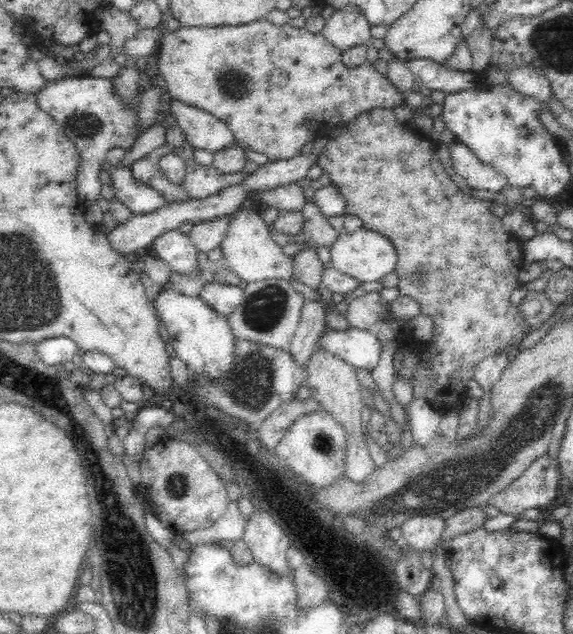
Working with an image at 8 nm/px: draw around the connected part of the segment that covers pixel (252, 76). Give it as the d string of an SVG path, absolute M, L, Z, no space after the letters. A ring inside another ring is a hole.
M266 18L255 20L244 25L226 25L226 26L211 26L211 27L183 27L178 30L169 31L163 25L158 27L160 33L159 51L159 72L163 75L168 93L171 98L190 105L191 107L199 108L206 111L208 114L219 118L233 132L233 136L238 141L241 147L259 153L265 153L268 161L272 162L280 159L291 159L300 155L300 149L311 139L316 139L318 136L327 136L330 131L343 125L344 122L350 122L358 115L369 111L371 108L399 108L405 105L401 92L391 83L389 78L377 71L373 65L361 63L359 67L346 67L342 61L342 54L339 50L327 41L327 38L322 33L311 32L304 28L293 27L290 24L285 24L283 27L275 26Z

